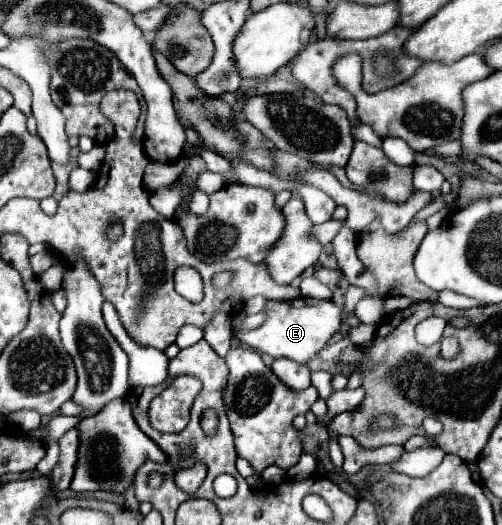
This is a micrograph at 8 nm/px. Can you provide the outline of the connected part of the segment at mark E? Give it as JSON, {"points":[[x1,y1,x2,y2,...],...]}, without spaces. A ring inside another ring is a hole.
{"points":[[295,298,289,302,269,300,264,308,267,311,267,320,253,330,243,330,241,324,245,320,245,312,239,312,231,318,235,338,241,344,247,344,263,354,277,358,291,358,295,362,307,362,315,354,321,352,321,348,327,344,327,340,337,332,341,326,341,308,335,306,331,300,311,300,311,298]]}

